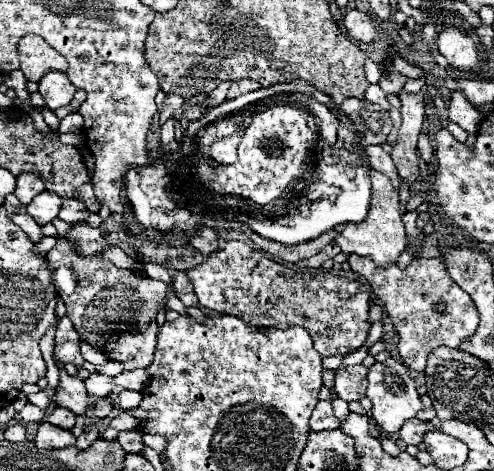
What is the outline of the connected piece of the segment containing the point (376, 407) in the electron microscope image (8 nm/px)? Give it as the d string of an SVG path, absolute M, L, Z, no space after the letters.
M388 358L386 362L376 362L368 370L366 396L372 402L372 416L374 416L376 424L388 434L398 432L400 424L404 424L404 420L408 420L408 418L414 418L416 412L422 408L420 394L416 392L416 384L414 384L408 368L394 358Z

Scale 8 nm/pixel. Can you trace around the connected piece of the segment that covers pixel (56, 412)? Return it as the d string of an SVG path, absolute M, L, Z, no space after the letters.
M56 406L56 408L48 414L46 420L52 422L52 424L56 424L56 426L60 426L60 428L70 430L72 424L74 424L74 418L76 418L76 414L72 414L68 408L60 408L60 406Z

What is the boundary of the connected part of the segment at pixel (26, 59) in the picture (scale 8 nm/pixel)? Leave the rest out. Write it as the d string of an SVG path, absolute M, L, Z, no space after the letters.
M36 34L22 36L22 40L18 42L18 56L20 56L20 70L32 82L38 82L40 76L44 76L44 72L48 70L60 70L60 72L68 70L66 58L54 48L50 48L50 44Z

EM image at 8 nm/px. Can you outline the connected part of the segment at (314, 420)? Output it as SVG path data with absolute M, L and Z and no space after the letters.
M320 400L310 416L310 430L330 430L330 428L340 428L340 422L334 418L330 402Z

